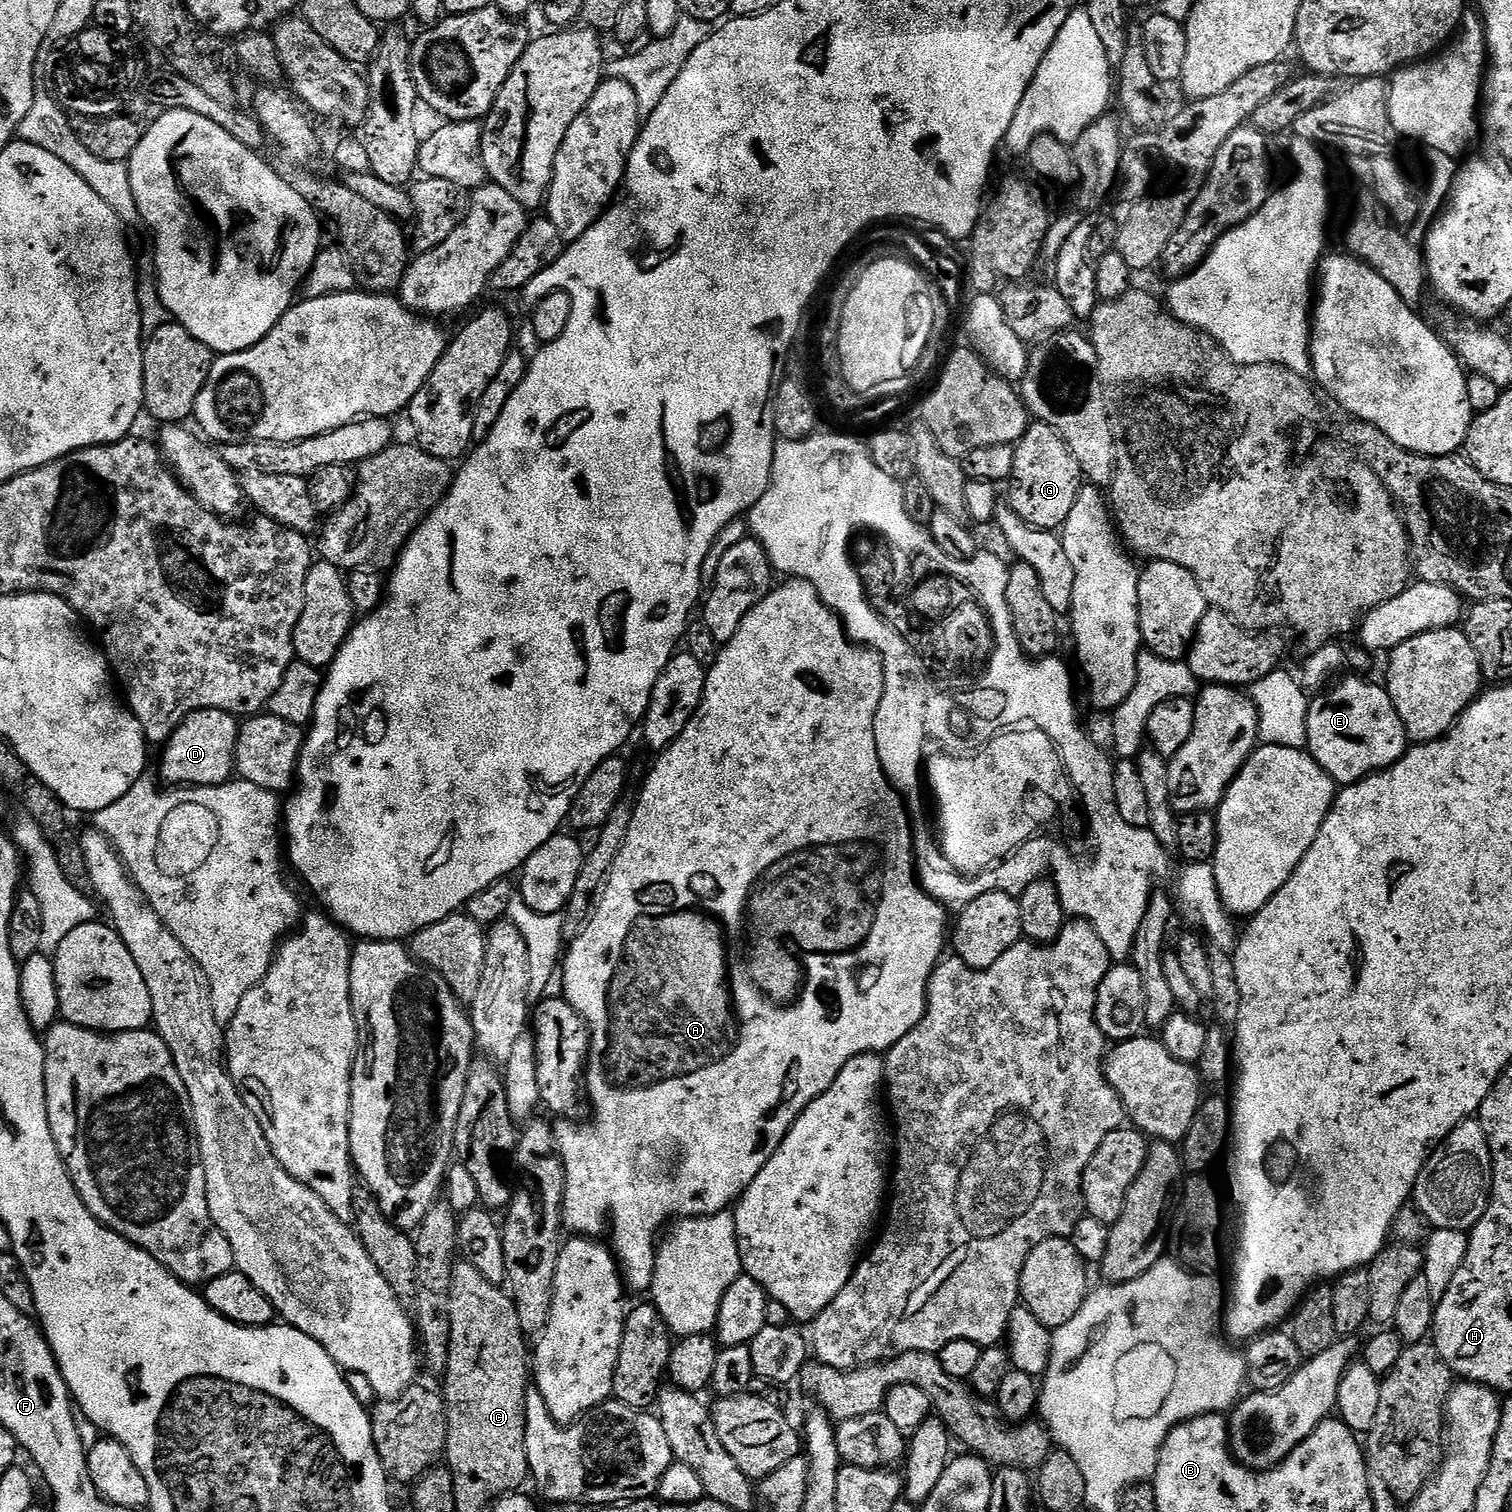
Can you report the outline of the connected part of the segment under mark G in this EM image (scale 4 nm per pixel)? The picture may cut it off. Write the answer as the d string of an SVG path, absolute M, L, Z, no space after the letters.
M1029 423L1023 437L1015 445L1012 487L1012 511L1034 528L1060 530L1070 518L1074 498L1078 498L1084 472L1080 469L1078 458L1070 450L1060 433L1051 424Z

